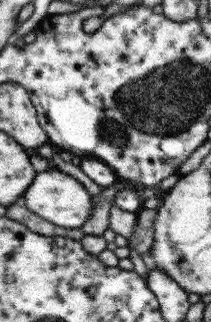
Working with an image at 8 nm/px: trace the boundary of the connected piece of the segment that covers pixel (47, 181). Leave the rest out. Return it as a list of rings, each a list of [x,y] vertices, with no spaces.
[[[50,167],[46,171],[35,173],[33,182],[23,192],[17,204],[23,204],[27,210],[51,224],[63,228],[79,228],[91,212],[92,196],[75,178],[55,167]]]

